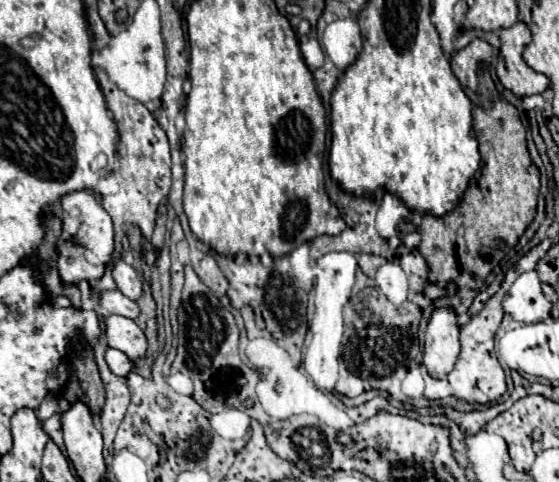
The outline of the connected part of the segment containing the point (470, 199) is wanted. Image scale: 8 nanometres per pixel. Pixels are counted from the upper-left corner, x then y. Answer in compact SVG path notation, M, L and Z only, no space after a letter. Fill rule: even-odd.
M484 40L470 42L450 60L454 76L460 80L474 106L472 122L482 148L482 168L450 214L442 218L426 214L422 218L422 242L418 246L418 252L424 256L438 282L456 282L458 288L470 290L480 290L492 268L518 244L518 238L534 220L540 188L540 172L528 156L526 130L520 122L520 114L496 90L490 76L490 62L492 48Z

